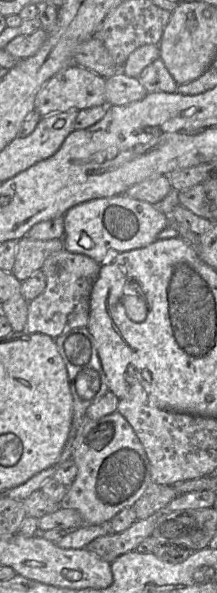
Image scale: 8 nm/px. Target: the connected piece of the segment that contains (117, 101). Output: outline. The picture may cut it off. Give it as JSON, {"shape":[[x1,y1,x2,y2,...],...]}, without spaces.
{"shape":[[122,71,106,79,105,96,107,106,128,105,143,99,148,91,139,78,128,77]]}

